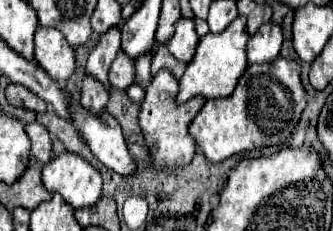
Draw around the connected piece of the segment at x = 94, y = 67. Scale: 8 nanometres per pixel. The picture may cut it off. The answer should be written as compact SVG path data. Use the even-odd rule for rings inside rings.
M112 28L106 36L100 38L98 46L90 52L90 58L86 64L86 74L100 80L100 84L104 84L108 92L112 88L108 82L108 70L118 54L118 50L120 50L120 28Z

